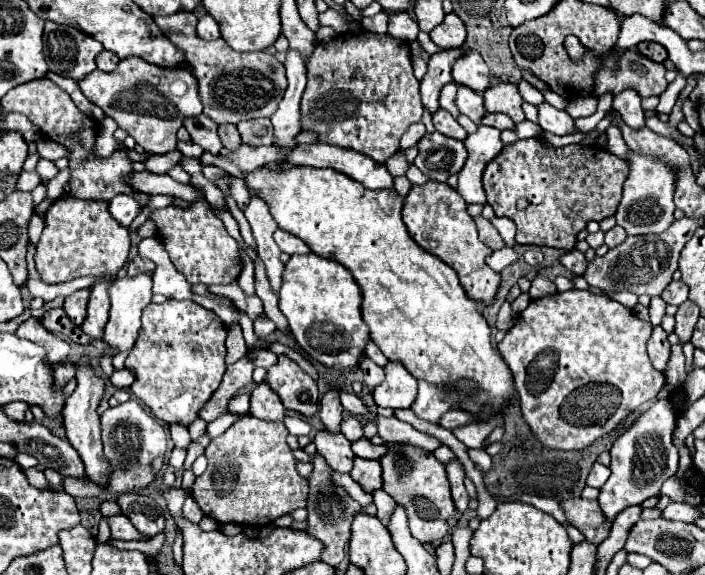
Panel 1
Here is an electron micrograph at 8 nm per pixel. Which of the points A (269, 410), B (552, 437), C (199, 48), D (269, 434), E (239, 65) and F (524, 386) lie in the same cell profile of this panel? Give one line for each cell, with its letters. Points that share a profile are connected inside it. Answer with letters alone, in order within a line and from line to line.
A
B F
C E
D

